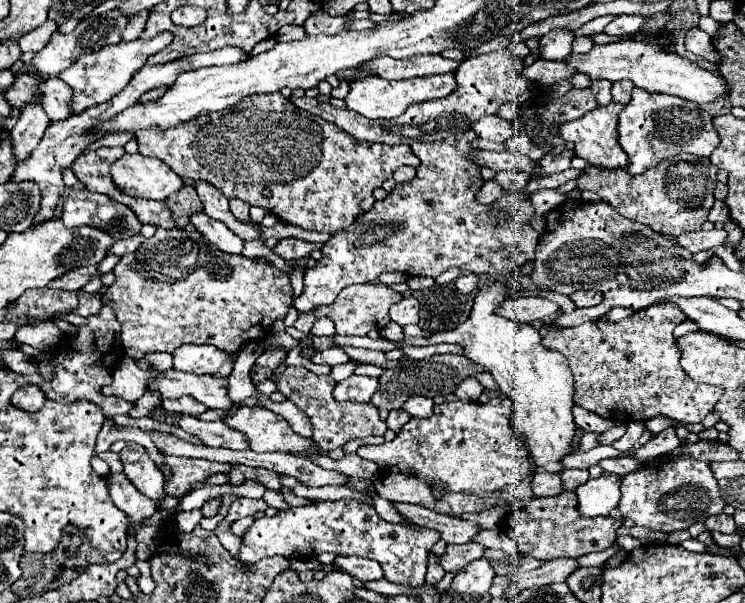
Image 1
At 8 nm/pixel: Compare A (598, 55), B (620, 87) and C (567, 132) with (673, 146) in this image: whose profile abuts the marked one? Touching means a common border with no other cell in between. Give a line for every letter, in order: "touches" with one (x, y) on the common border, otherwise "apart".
A: touches (668, 94)
B: touches (630, 96)
C: touches (619, 142)

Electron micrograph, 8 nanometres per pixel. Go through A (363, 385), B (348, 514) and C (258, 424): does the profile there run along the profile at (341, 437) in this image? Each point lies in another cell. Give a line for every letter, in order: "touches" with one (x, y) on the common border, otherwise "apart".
A: touches (346, 400)
B: apart
C: touches (314, 441)

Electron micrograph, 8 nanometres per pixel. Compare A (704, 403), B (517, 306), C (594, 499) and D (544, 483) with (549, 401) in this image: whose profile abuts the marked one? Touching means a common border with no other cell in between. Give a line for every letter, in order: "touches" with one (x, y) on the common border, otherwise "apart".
A: touches (566, 363)
B: touches (507, 317)
C: apart
D: touches (548, 470)

